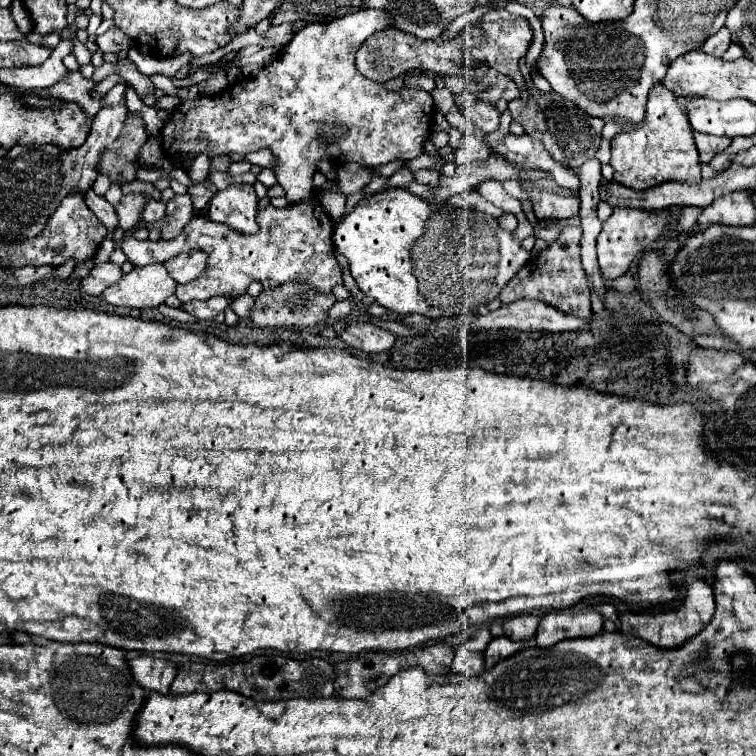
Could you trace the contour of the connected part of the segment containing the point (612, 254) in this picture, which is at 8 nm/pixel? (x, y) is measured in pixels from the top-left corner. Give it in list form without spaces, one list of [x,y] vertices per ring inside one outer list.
[[[614,206],[612,216],[602,224],[602,232],[600,232],[598,242],[596,242],[602,276],[608,278],[608,280],[614,280],[614,278],[622,276],[630,268],[634,258],[638,258],[642,252],[652,248],[654,242],[660,240],[664,236],[664,232],[670,230],[672,222],[674,222],[674,212],[672,210],[648,212],[648,210],[640,210],[640,208]]]

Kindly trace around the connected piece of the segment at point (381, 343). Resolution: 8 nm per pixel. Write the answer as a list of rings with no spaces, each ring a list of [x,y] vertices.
[[[350,324],[344,328],[344,332],[340,334],[340,338],[356,348],[362,350],[366,354],[374,354],[374,352],[386,352],[394,346],[396,336],[388,330],[382,330],[374,324]]]

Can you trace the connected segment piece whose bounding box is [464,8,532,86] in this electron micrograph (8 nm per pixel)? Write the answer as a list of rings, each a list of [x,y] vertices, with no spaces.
[[[500,8],[500,10],[490,10],[476,24],[480,24],[484,32],[488,32],[488,40],[484,44],[476,44],[476,40],[464,40],[464,52],[468,52],[468,56],[476,56],[476,60],[488,60],[490,68],[512,78],[518,86],[524,86],[524,78],[518,70],[518,60],[528,52],[528,46],[532,40],[532,30],[528,22],[522,16],[510,14],[508,10]]]

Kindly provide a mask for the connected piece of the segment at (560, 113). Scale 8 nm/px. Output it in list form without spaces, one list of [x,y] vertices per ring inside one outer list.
[[[534,92],[528,98],[516,98],[508,102],[508,110],[516,122],[520,122],[532,138],[540,140],[544,148],[552,154],[554,160],[560,164],[566,164],[570,168],[584,164],[584,160],[594,158],[600,146],[600,134],[604,120],[596,116],[588,116],[584,110],[580,110],[570,100],[562,98],[556,92]]]

